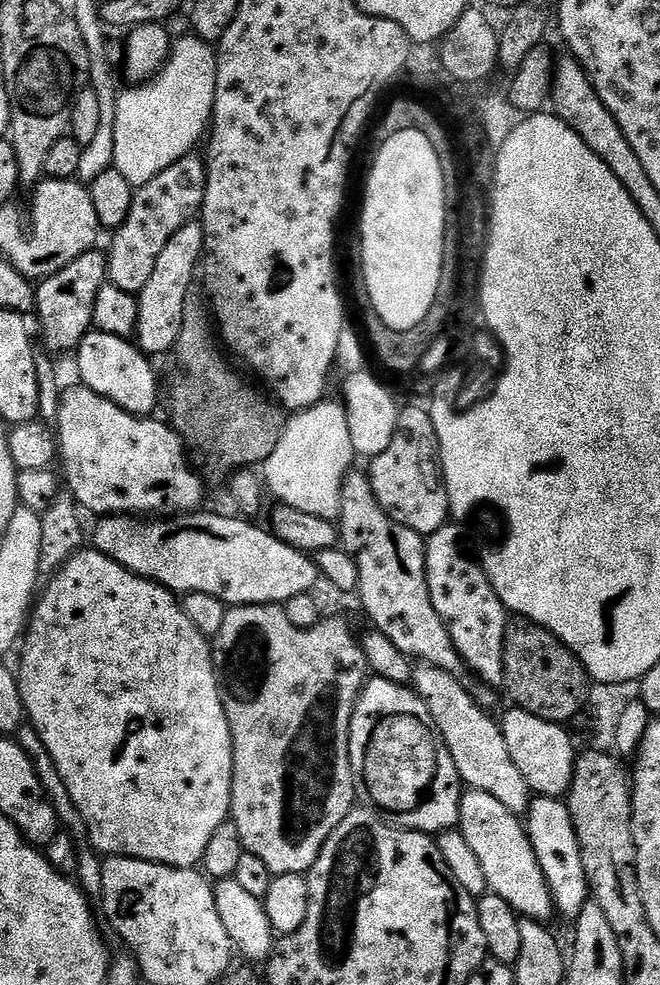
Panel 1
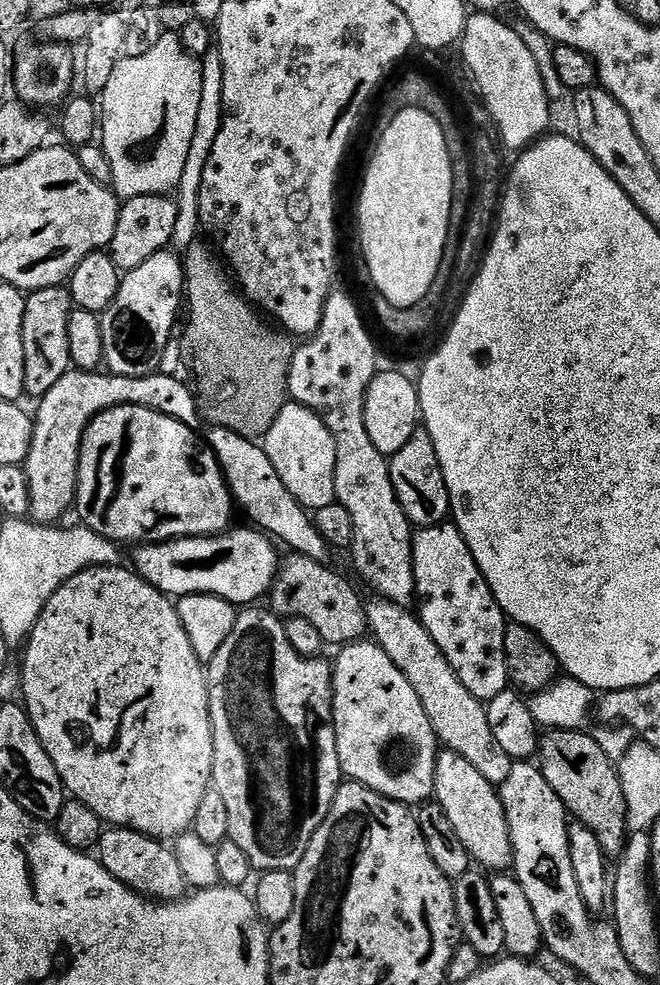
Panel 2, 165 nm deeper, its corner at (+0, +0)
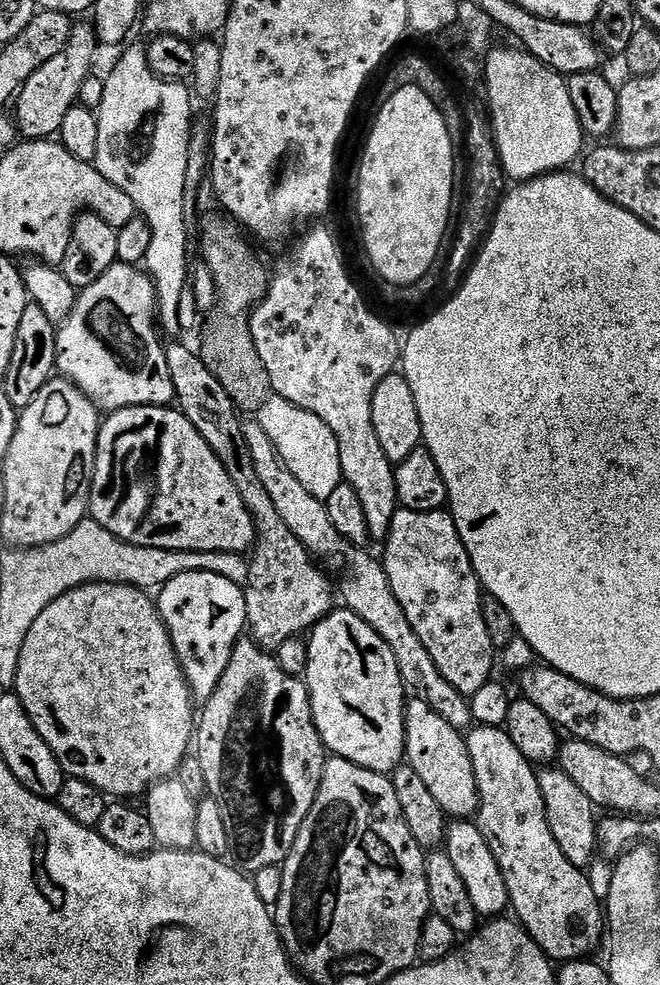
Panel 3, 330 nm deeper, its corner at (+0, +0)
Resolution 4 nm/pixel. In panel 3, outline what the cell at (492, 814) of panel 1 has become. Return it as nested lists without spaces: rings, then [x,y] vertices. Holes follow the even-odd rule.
[[[412,698],[407,701],[404,714],[404,725],[406,726],[406,746],[404,755],[407,767],[412,768],[430,786],[430,794],[438,806],[442,806],[444,815],[449,818],[472,818],[480,810],[480,791],[474,774],[474,762],[470,758],[470,750],[465,733],[459,728],[450,726],[442,714],[438,714],[425,700]]]

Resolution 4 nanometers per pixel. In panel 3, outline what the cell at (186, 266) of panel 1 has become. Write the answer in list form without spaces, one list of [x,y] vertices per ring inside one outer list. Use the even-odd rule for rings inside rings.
[[[118,262],[114,266],[110,266],[110,270],[106,270],[106,274],[102,274],[102,278],[98,278],[98,282],[94,282],[94,286],[83,289],[77,295],[74,310],[70,310],[70,318],[66,318],[66,322],[57,327],[56,372],[63,379],[70,381],[71,384],[78,385],[96,403],[97,408],[108,414],[118,411],[119,408],[129,408],[130,406],[171,405],[176,400],[176,391],[174,390],[174,382],[170,378],[170,366],[166,362],[166,348],[163,343],[160,345],[159,335],[161,336],[158,331],[158,301],[156,299],[156,286],[152,283],[152,277],[148,275],[147,271],[141,270],[135,264]]]

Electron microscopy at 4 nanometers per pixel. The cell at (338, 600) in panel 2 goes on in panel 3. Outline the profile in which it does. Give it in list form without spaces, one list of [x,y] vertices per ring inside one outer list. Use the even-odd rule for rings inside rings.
[[[169,343],[166,362],[170,366],[179,411],[184,413],[194,430],[206,438],[210,450],[218,454],[226,474],[230,474],[230,482],[234,482],[238,494],[242,494],[242,502],[246,502],[246,510],[250,510],[256,524],[257,541],[250,552],[248,582],[243,585],[248,615],[246,628],[251,639],[261,648],[274,650],[282,646],[282,642],[307,633],[319,620],[329,616],[334,610],[335,604],[332,603],[335,600],[337,603],[337,593],[336,596],[332,593],[332,584],[312,553],[304,549],[301,540],[290,534],[290,526],[282,522],[270,494],[266,494],[262,487],[262,481],[254,470],[254,458],[250,458],[242,413],[230,394],[226,394],[222,382],[210,374],[199,351],[192,349],[191,352],[184,344]]]

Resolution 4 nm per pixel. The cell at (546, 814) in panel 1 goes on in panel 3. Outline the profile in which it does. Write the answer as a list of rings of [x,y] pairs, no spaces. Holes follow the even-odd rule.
[[[476,726],[467,733],[470,758],[474,762],[474,774],[480,791],[480,810],[475,823],[482,830],[494,858],[506,878],[508,902],[515,919],[528,937],[542,949],[545,956],[553,962],[585,959],[596,948],[596,943],[606,932],[606,912],[602,901],[594,894],[587,875],[581,869],[570,866],[566,854],[558,850],[554,834],[546,822],[546,810],[542,802],[542,790],[538,790],[538,772],[530,761],[510,742],[503,727],[486,728]]]

